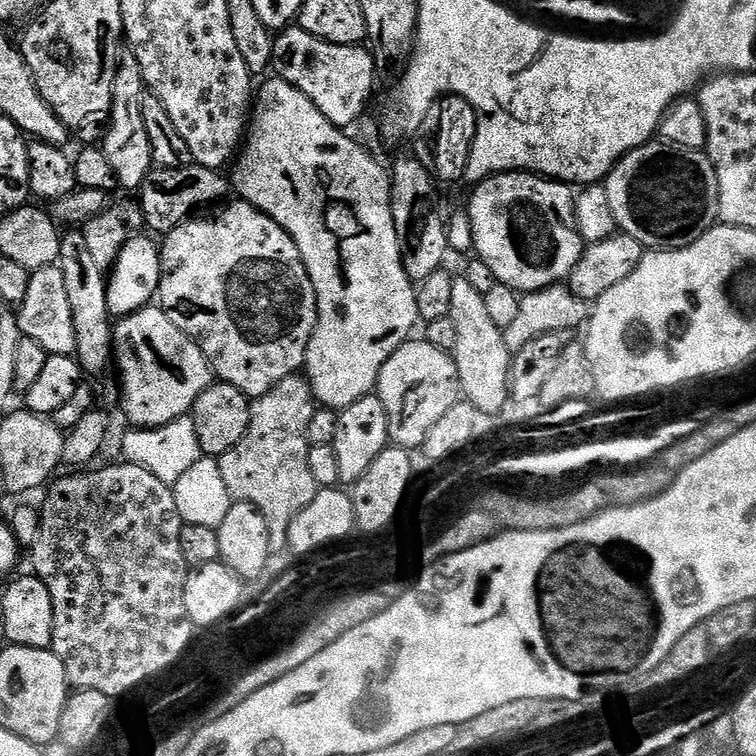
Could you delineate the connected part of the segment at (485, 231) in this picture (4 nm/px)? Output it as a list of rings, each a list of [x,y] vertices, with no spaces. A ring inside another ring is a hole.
[[[499,172],[497,176],[488,176],[480,181],[471,189],[472,201],[466,205],[468,220],[472,223],[472,243],[474,245],[475,255],[482,262],[486,262],[486,266],[490,266],[490,270],[494,270],[494,278],[496,283],[505,284],[511,288],[515,288],[517,292],[523,294],[526,292],[537,292],[551,284],[559,284],[567,281],[569,274],[574,270],[574,266],[578,266],[578,258],[582,258],[585,250],[584,239],[580,237],[578,230],[578,222],[576,221],[576,196],[573,189],[565,184],[563,180],[553,180],[549,177],[539,175],[535,172]]]

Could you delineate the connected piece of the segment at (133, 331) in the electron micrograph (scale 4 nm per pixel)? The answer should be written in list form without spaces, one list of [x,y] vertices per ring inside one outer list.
[[[159,306],[140,308],[128,316],[117,319],[112,334],[114,368],[120,371],[120,400],[124,403],[124,416],[133,429],[161,428],[170,422],[187,417],[194,402],[213,383],[214,377],[202,350],[174,322],[170,322]]]

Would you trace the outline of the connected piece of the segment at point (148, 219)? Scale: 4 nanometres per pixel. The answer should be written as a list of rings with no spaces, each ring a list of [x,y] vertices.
[[[195,162],[187,164],[184,168],[156,168],[148,173],[148,177],[142,182],[138,190],[138,203],[144,211],[144,223],[147,231],[152,234],[167,234],[173,232],[176,227],[183,224],[185,220],[193,215],[195,208],[200,208],[203,204],[212,204],[215,200],[223,198],[230,192],[230,184],[227,179],[220,177],[221,173],[214,168],[204,168]]]

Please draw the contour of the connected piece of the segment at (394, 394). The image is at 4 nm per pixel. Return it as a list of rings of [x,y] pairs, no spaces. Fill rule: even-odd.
[[[423,338],[409,339],[407,344],[403,344],[394,354],[390,354],[386,366],[382,366],[380,371],[376,392],[382,406],[386,406],[389,441],[395,447],[409,450],[423,449],[426,434],[430,434],[430,429],[450,411],[450,406],[454,406],[462,399],[455,360],[449,353],[438,350],[438,346],[430,346]]]

